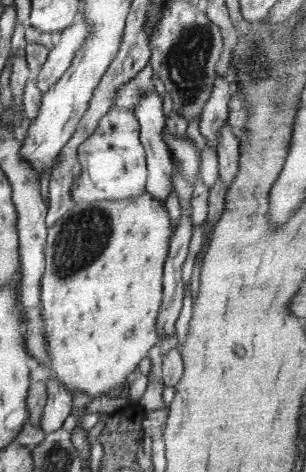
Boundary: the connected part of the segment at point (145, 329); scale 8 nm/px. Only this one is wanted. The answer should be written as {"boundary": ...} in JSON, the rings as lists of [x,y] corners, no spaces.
{"boundary":[[[143,190],[143,194],[139,194],[139,196],[129,196],[123,200],[95,200],[91,203],[76,204],[52,227],[48,227],[39,307],[43,318],[45,345],[48,349],[46,354],[49,359],[42,366],[31,366],[30,379],[45,385],[49,380],[57,380],[64,390],[71,393],[83,392],[92,398],[99,396],[99,394],[108,394],[114,388],[129,382],[131,374],[138,370],[139,362],[148,355],[151,348],[157,343],[158,335],[155,324],[163,300],[163,271],[165,259],[169,253],[169,240],[171,240],[171,222],[165,203],[161,204],[159,200],[155,200],[147,190]]]}

